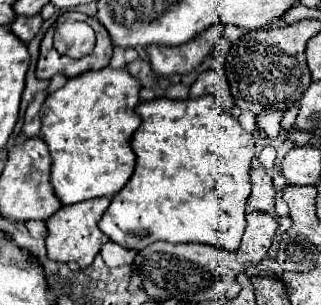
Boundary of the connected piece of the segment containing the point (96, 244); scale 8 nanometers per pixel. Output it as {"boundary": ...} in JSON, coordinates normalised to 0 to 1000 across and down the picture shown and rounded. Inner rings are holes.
{"boundary":[[[315,646],[315,652],[283,652],[283,659],[252,659],[234,672],[196,672],[171,705],[159,705],[140,731],[146,731],[146,836],[159,836],[171,856],[190,862],[221,862],[240,856],[246,875],[271,875],[290,862],[296,836],[315,823],[315,810],[340,790],[340,777],[302,744],[302,725],[315,718],[321,692],[340,679],[340,652]]]}

